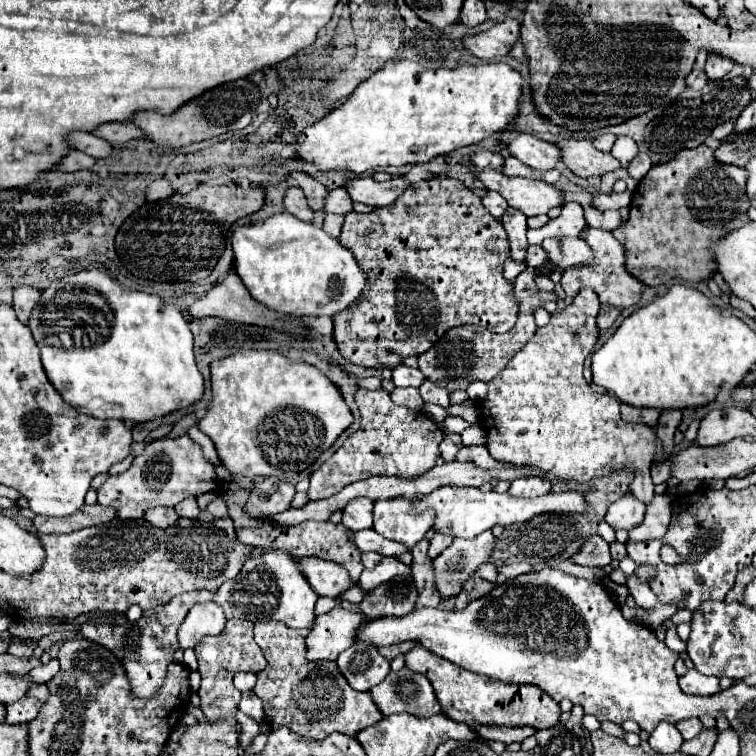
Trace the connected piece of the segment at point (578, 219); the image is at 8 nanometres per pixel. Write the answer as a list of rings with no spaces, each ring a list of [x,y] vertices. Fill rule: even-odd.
[[[570,202],[562,206],[562,214],[554,220],[550,220],[542,228],[528,228],[528,242],[530,244],[542,244],[548,236],[580,236],[586,228],[584,208],[578,202]]]

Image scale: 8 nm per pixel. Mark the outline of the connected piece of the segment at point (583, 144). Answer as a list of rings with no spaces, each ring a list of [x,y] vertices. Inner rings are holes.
[[[558,136],[556,146],[560,148],[562,162],[576,176],[600,176],[604,172],[612,172],[620,168],[620,162],[612,154],[604,154],[594,148],[588,138],[574,136]]]

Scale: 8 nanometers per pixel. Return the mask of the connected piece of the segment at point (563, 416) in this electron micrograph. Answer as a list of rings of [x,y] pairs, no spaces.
[[[582,288],[562,312],[552,312],[548,326],[536,328],[534,338],[526,346],[522,346],[522,350],[518,350],[514,358],[510,358],[506,368],[500,370],[494,380],[488,382],[488,396],[480,402],[482,418],[486,422],[492,422],[492,426],[488,428],[486,448],[498,462],[538,466],[546,472],[554,472],[574,482],[588,482],[592,478],[608,476],[610,472],[618,472],[630,466],[636,476],[634,494],[638,494],[638,500],[648,504],[654,496],[650,466],[656,454],[656,430],[648,424],[624,422],[620,418],[618,398],[594,392],[582,374],[584,360],[594,350],[594,344],[598,340],[598,310],[600,302],[594,290]]]

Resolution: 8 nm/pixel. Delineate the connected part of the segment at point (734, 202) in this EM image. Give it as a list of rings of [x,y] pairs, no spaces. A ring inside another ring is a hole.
[[[698,146],[696,150],[680,150],[676,158],[668,164],[656,164],[642,178],[638,188],[634,190],[630,204],[630,218],[624,226],[616,228],[612,234],[626,250],[626,270],[636,276],[640,282],[648,286],[664,284],[672,278],[682,280],[704,280],[716,270],[714,254],[710,252],[710,244],[722,238],[726,232],[740,228],[748,222],[746,210],[750,208],[746,198],[746,170],[738,166],[722,164],[714,158],[708,146]]]

